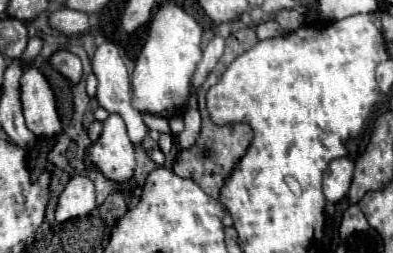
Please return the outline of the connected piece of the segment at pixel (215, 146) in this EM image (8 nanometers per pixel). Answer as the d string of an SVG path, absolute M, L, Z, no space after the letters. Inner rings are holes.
M199 89L195 95L197 95L197 101L199 101L199 113L201 113L201 119L203 119L201 135L199 135L201 143L191 147L189 153L179 153L177 159L175 159L173 171L179 177L193 179L195 183L199 183L199 187L203 187L203 191L207 191L211 197L217 197L219 189L223 185L223 179L229 177L235 163L241 159L241 155L249 147L249 143L253 139L253 129L247 123L229 123L229 125L215 127L215 123L209 117L207 105L205 105L205 91Z

